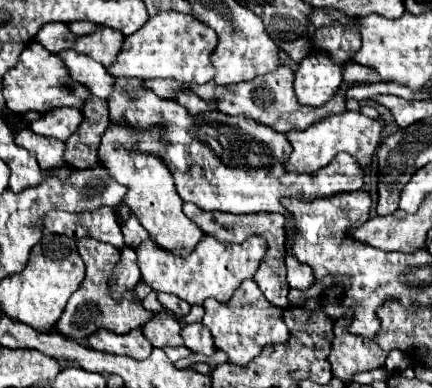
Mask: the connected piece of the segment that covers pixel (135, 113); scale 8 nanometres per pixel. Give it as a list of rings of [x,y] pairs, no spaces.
[[[116,78],[116,90],[108,98],[110,106],[110,122],[124,122],[134,130],[142,132],[142,138],[136,142],[138,152],[158,154],[158,158],[172,168],[172,176],[176,182],[176,190],[184,202],[192,202],[202,210],[220,210],[230,214],[252,214],[252,212],[284,212],[280,206],[280,198],[298,198],[298,200],[314,200],[322,196],[332,196],[340,192],[356,192],[362,188],[362,166],[350,154],[340,152],[328,166],[314,174],[292,174],[280,168],[280,154],[288,158],[292,152],[290,142],[284,134],[274,132],[268,126],[260,126],[252,122],[252,118],[244,116],[228,116],[216,110],[206,110],[204,114],[188,114],[184,106],[172,100],[162,100],[150,90],[140,86],[140,80],[126,80]]]

